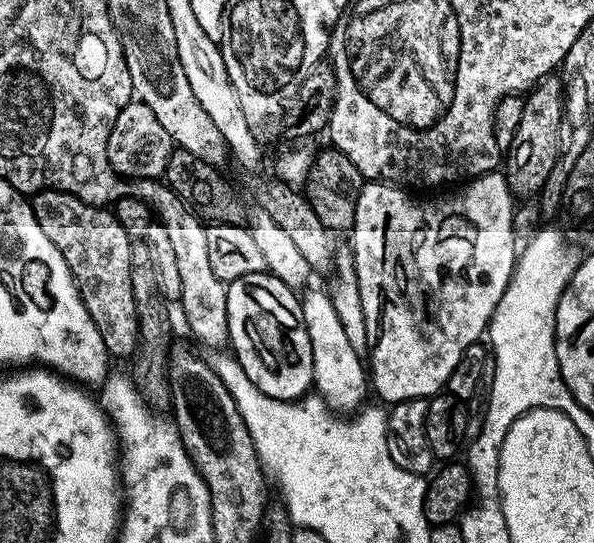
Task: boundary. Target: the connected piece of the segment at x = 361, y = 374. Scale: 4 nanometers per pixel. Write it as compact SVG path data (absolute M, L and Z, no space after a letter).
M304 291L301 296L305 326L309 330L309 342L313 350L313 388L323 401L336 413L347 414L358 409L369 396L369 372L364 361L353 350L349 337L345 334L337 310L333 310L330 295L323 292Z

